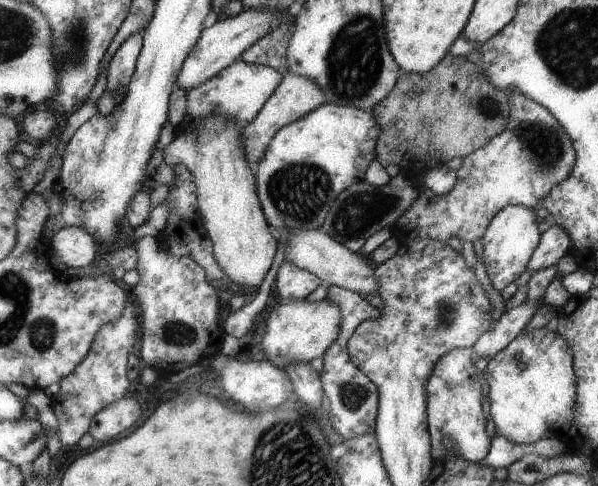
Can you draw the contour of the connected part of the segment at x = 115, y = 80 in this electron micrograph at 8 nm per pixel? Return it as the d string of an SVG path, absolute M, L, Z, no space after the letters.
M145 28L139 30L139 32L135 32L135 34L131 34L131 36L117 48L117 51L107 63L106 90L109 94L117 96L117 88L119 88L119 86L127 86L127 84L131 82L133 72L135 72L137 58L142 48L144 30Z

